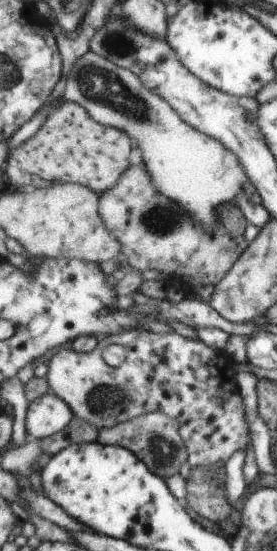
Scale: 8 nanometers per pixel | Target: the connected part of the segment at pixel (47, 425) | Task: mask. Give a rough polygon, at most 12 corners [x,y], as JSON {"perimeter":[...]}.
{"perimeter":[[49,392],[29,402],[26,427],[41,440],[66,429],[75,414]]}

